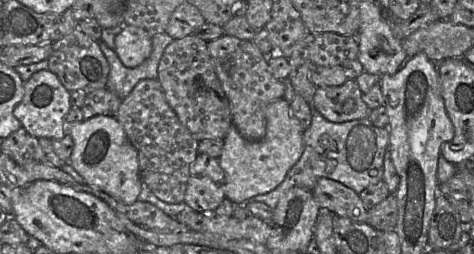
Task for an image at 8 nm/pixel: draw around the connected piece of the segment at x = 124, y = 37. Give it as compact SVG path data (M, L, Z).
M124 26L115 37L114 51L127 68L143 64L153 50L152 36L135 26Z

